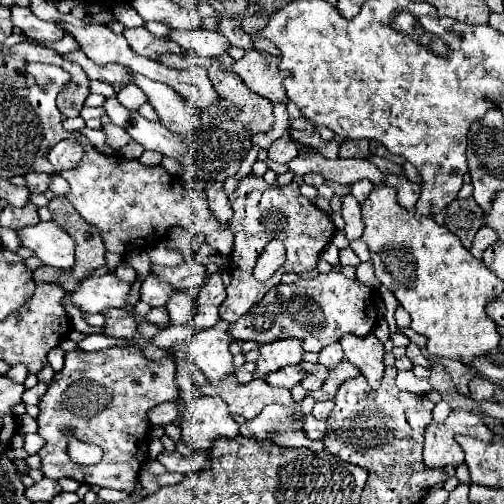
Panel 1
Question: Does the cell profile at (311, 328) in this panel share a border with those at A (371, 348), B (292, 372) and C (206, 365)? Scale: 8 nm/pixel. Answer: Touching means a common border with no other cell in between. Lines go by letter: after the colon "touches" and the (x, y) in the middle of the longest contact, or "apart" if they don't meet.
A: touches (355, 335)
B: apart
C: touches (229, 332)

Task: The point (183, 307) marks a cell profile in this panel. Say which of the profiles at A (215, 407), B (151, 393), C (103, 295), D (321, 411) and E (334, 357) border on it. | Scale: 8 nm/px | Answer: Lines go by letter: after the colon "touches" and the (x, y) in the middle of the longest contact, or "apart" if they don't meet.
A: apart
B: apart
C: apart
D: apart
E: apart

